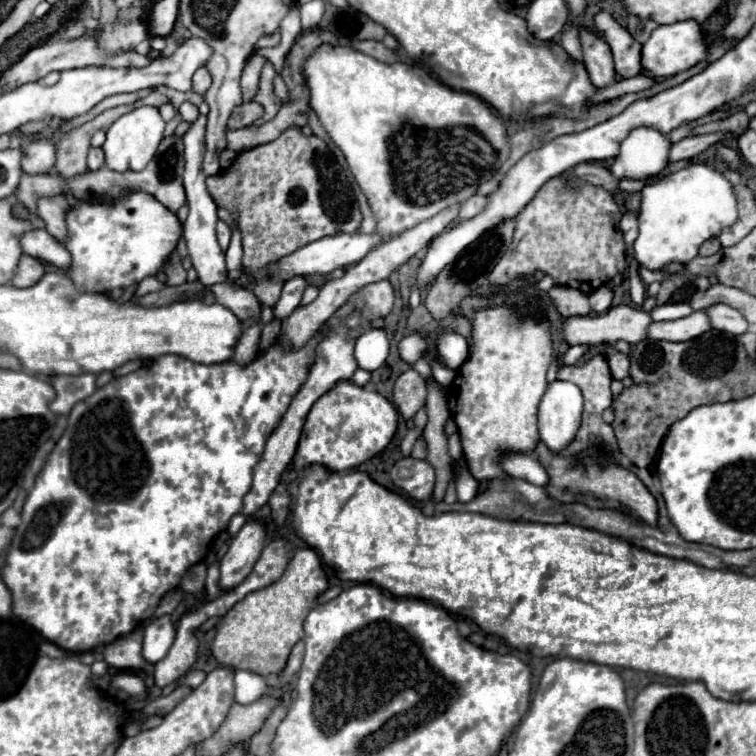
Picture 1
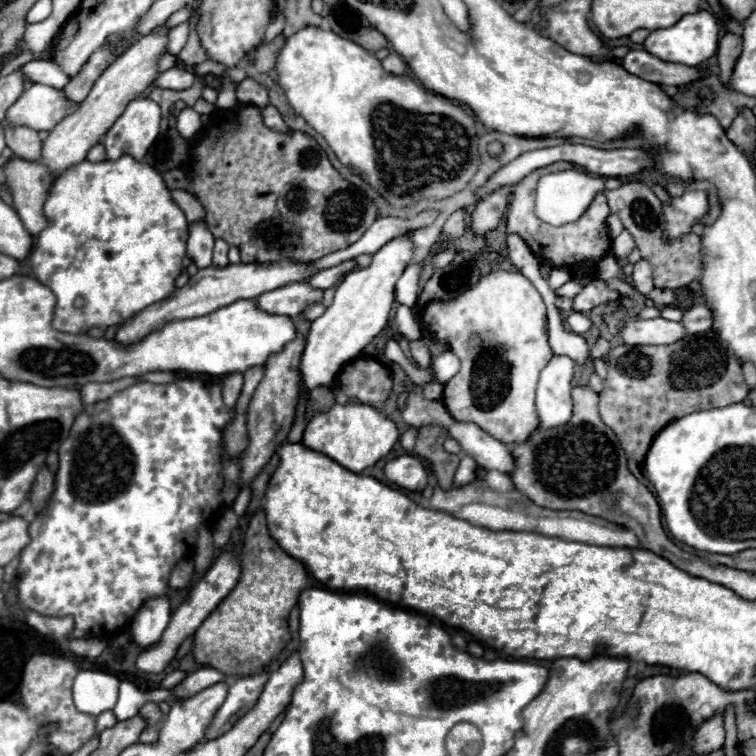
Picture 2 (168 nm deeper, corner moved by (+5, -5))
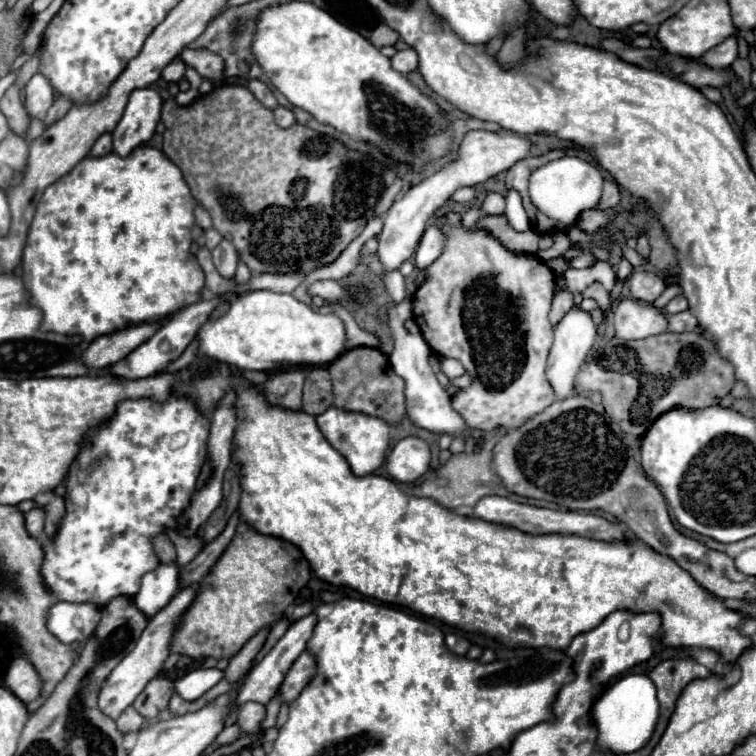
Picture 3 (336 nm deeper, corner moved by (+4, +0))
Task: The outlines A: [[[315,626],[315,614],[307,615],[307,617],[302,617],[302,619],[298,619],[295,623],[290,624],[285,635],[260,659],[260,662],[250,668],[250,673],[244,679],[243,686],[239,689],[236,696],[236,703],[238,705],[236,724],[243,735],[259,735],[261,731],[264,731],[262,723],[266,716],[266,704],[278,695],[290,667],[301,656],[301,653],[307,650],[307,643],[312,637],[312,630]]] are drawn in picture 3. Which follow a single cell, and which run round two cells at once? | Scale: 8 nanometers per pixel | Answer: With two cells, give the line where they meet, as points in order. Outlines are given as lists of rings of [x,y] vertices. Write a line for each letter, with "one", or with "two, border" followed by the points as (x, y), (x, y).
A: two, border (265, 704), (248, 701), (238, 706)

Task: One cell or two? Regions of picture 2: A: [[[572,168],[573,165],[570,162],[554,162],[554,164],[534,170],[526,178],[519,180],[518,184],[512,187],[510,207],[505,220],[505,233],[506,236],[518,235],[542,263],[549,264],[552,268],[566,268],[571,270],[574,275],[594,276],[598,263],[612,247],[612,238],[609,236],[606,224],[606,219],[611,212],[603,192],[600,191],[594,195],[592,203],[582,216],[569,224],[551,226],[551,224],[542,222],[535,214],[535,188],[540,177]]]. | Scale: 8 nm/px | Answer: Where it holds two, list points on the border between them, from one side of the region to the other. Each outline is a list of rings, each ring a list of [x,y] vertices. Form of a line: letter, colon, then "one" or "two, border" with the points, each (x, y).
A: one

